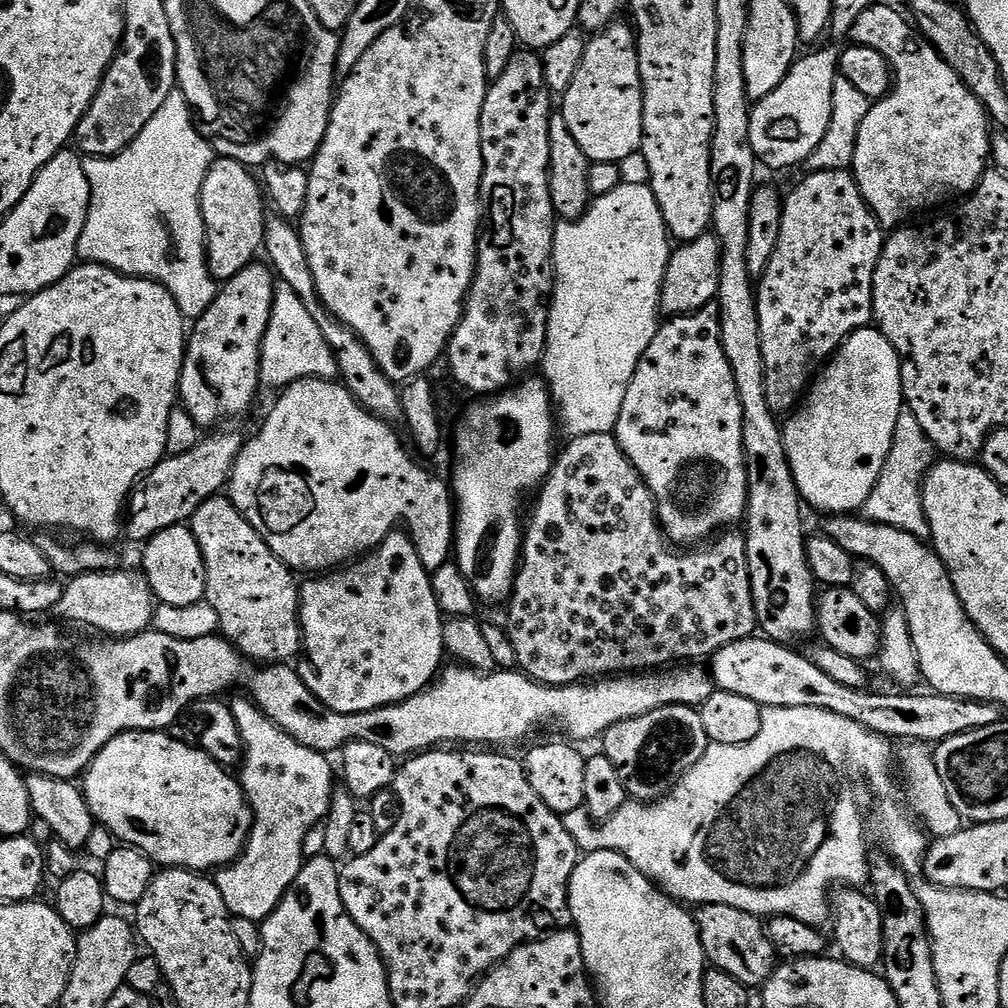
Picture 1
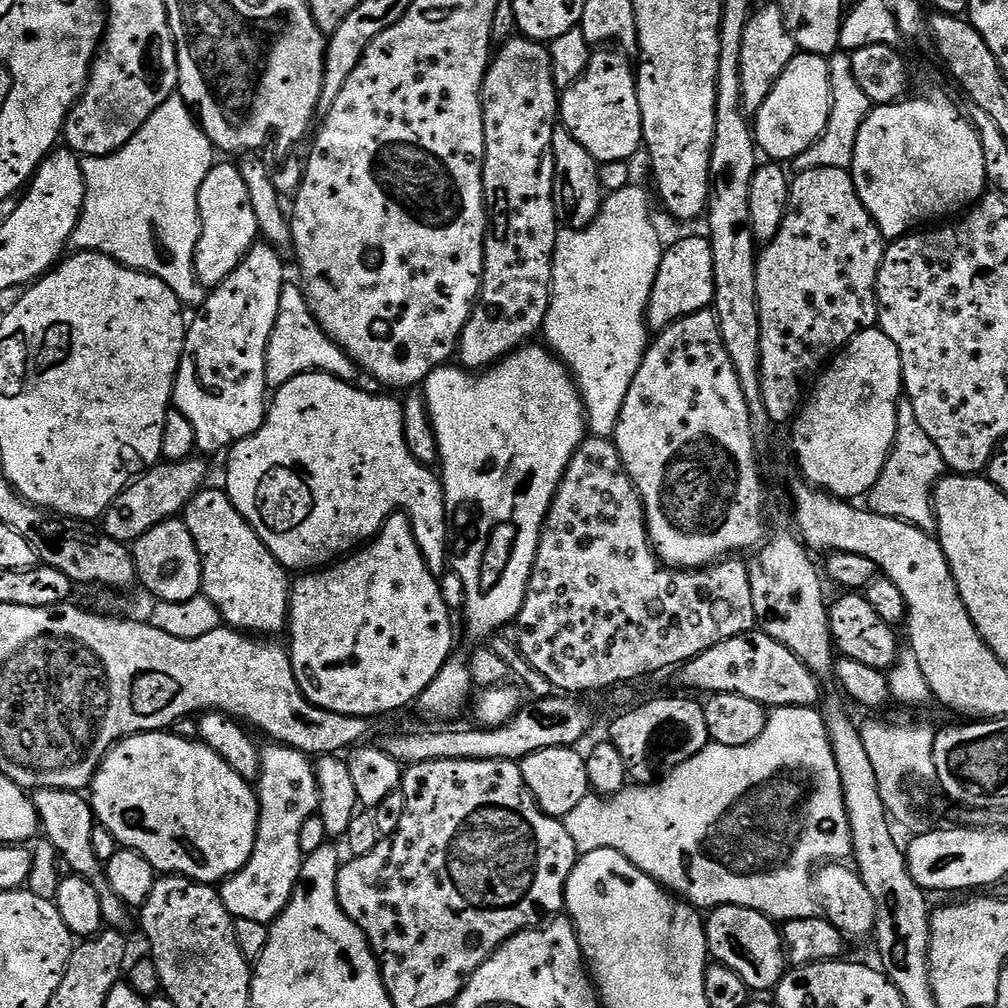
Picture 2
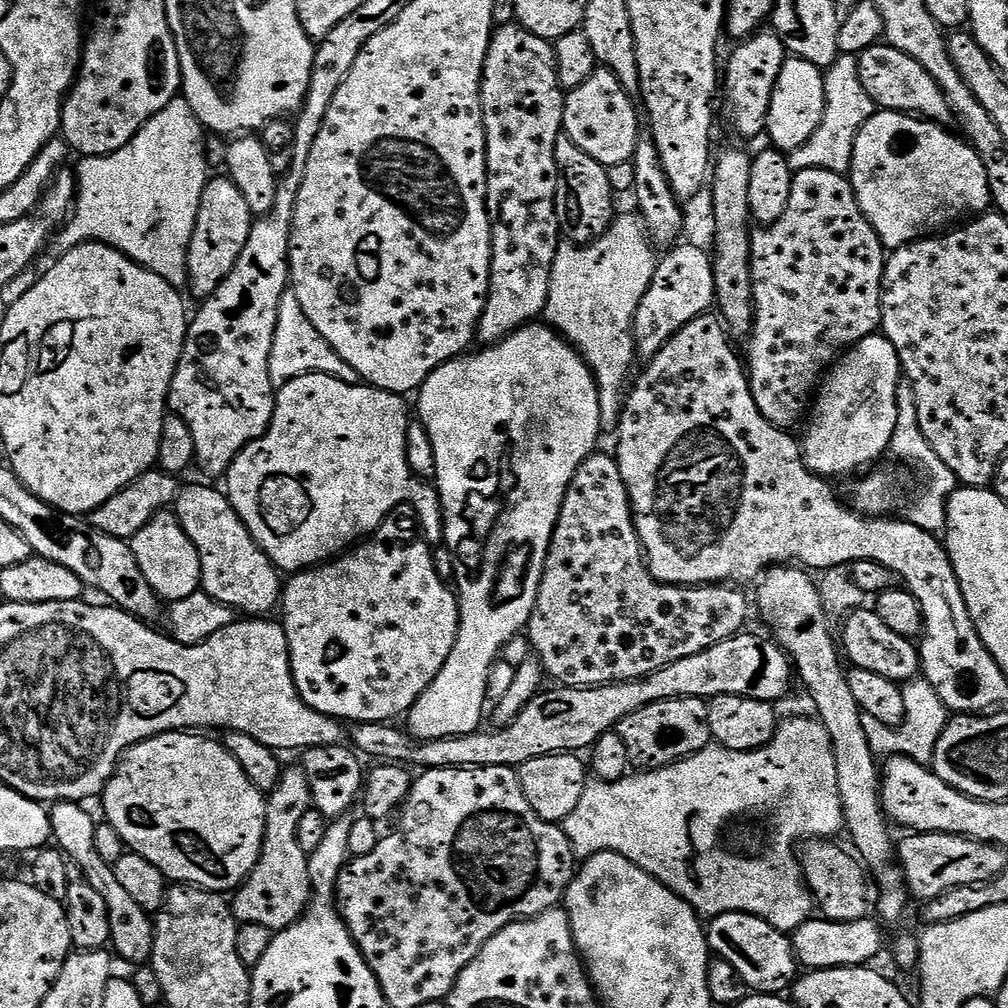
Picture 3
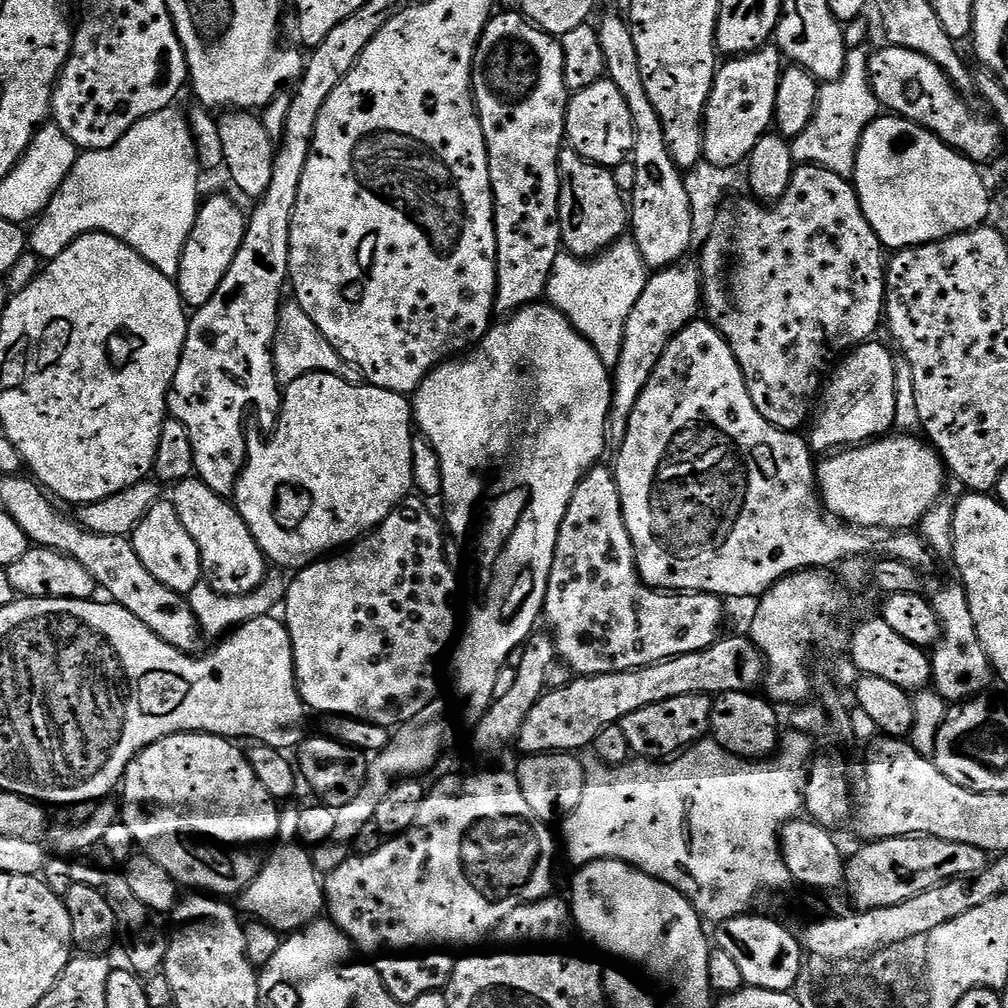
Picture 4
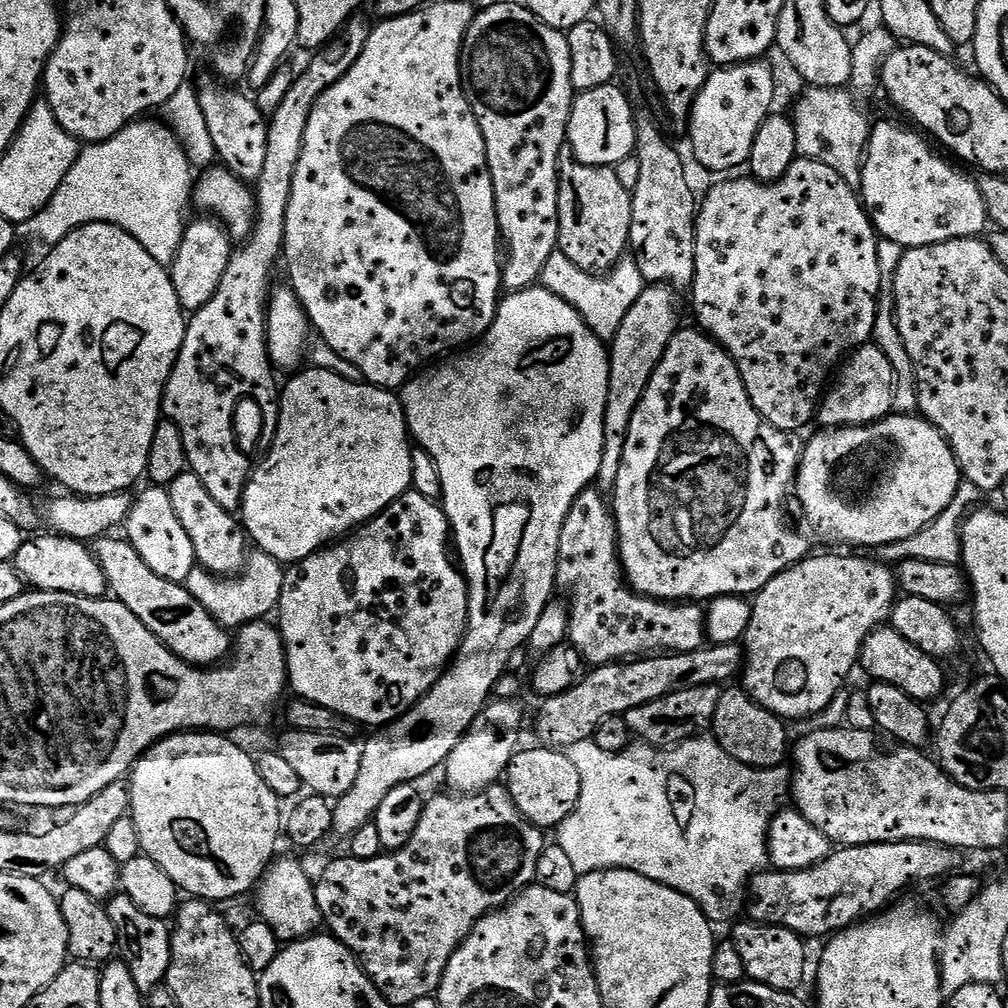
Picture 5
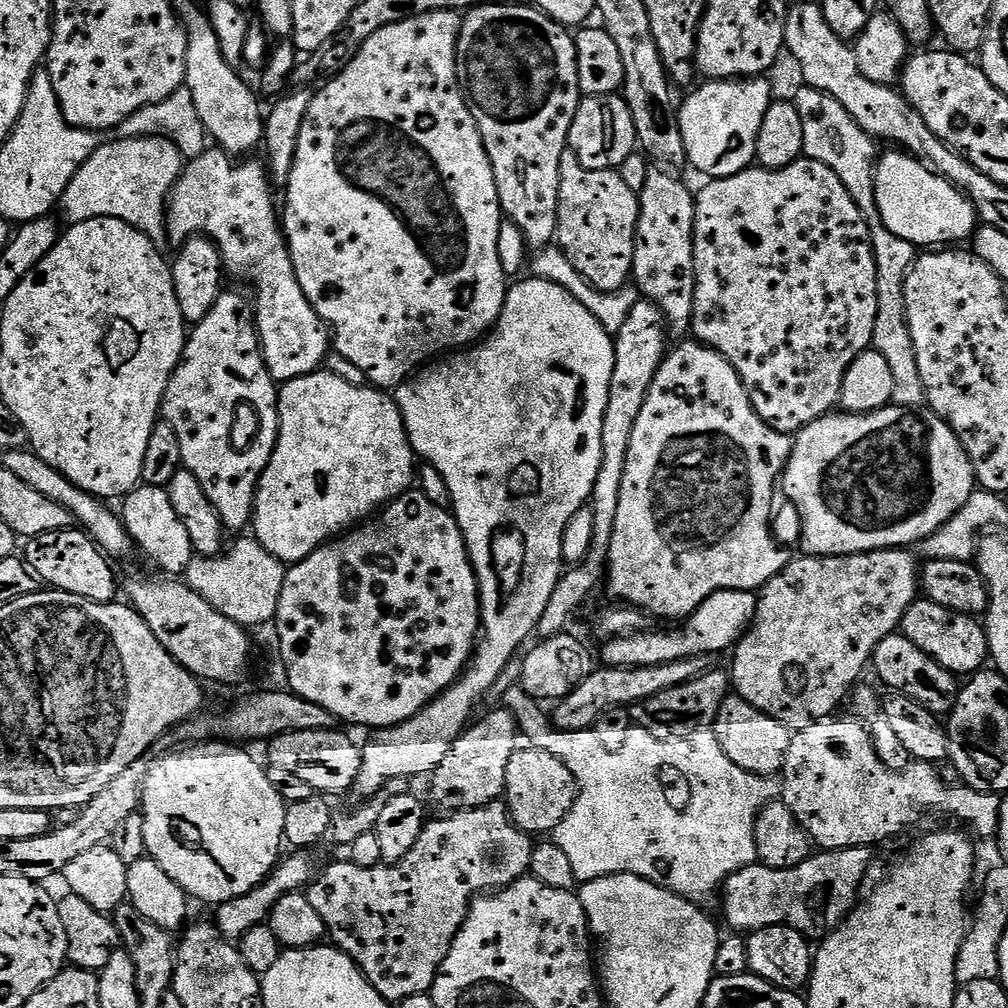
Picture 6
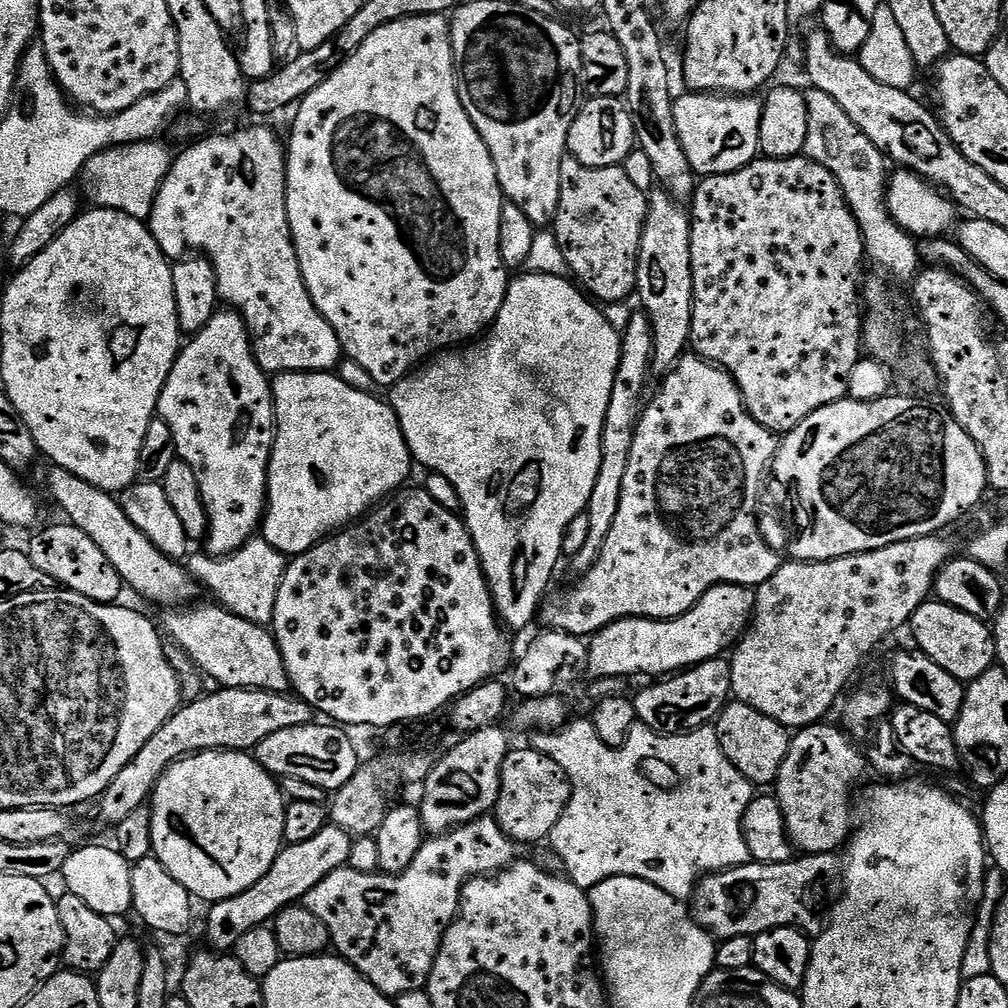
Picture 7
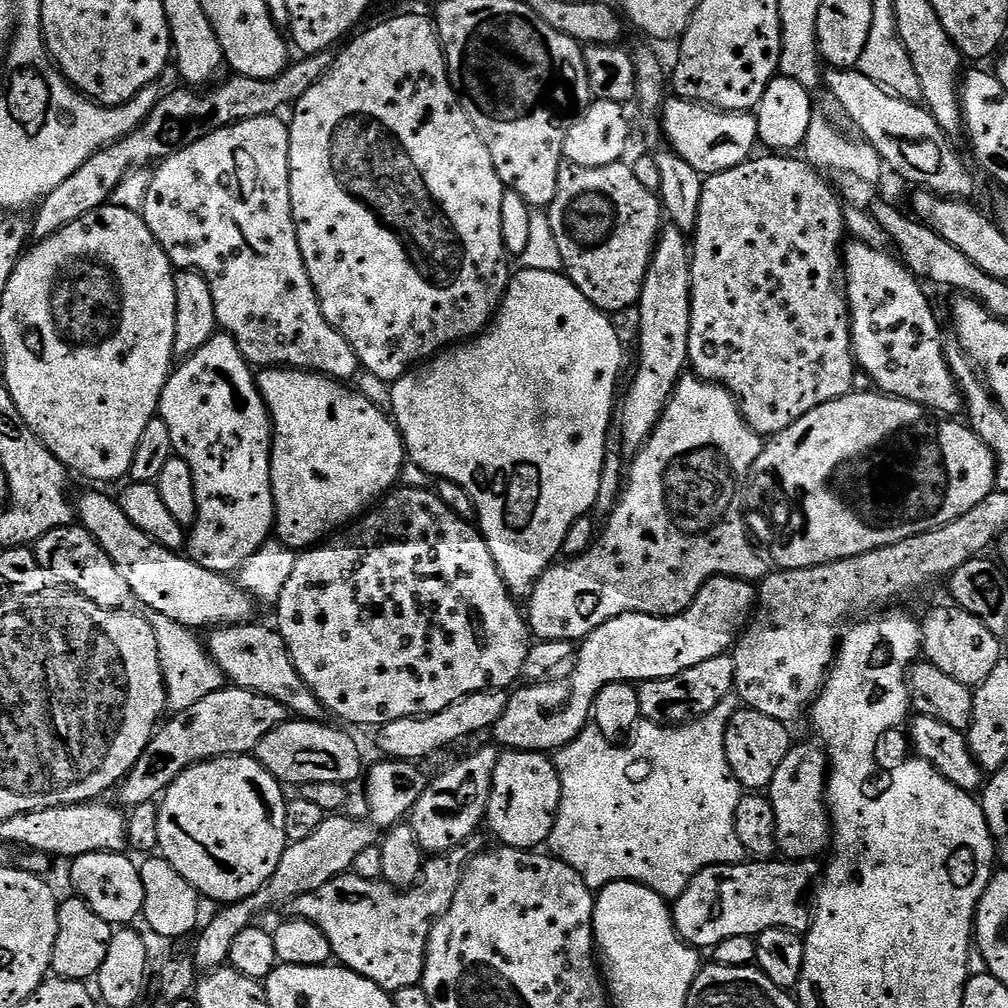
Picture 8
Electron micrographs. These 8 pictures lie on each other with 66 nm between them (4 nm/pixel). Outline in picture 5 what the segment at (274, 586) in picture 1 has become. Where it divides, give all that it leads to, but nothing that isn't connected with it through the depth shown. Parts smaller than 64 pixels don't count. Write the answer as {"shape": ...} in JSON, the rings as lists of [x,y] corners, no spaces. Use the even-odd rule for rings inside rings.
{"shape":[[[191,470],[178,474],[178,478],[166,487],[174,514],[178,514],[178,522],[182,522],[186,535],[194,545],[197,565],[216,576],[239,576],[250,559],[250,540],[241,521],[233,513],[222,510],[222,506],[210,498],[206,486],[202,486],[202,478]]]}

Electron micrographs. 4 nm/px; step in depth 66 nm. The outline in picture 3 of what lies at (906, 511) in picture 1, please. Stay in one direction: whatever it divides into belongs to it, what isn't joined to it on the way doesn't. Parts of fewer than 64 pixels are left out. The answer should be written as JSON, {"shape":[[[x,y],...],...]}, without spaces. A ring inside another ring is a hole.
{"shape":[[[901,382],[896,391],[896,405],[898,406],[898,422],[894,426],[890,456],[909,464],[920,475],[920,493],[916,501],[909,506],[906,518],[914,526],[927,528],[937,534],[943,533],[948,527],[948,500],[954,495],[958,481],[954,470],[934,454],[934,446],[926,442],[926,434],[922,434],[922,426],[918,426],[918,406],[914,402],[914,390],[911,384]]]}

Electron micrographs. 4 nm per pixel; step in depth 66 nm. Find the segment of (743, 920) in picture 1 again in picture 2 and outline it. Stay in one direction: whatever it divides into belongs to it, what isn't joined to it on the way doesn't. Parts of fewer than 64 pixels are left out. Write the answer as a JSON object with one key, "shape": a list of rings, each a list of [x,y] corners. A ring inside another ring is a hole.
{"shape":[[[723,904],[707,913],[704,933],[708,939],[711,959],[730,966],[753,993],[771,993],[786,971],[784,941],[777,921],[763,916],[758,910],[746,906]]]}

